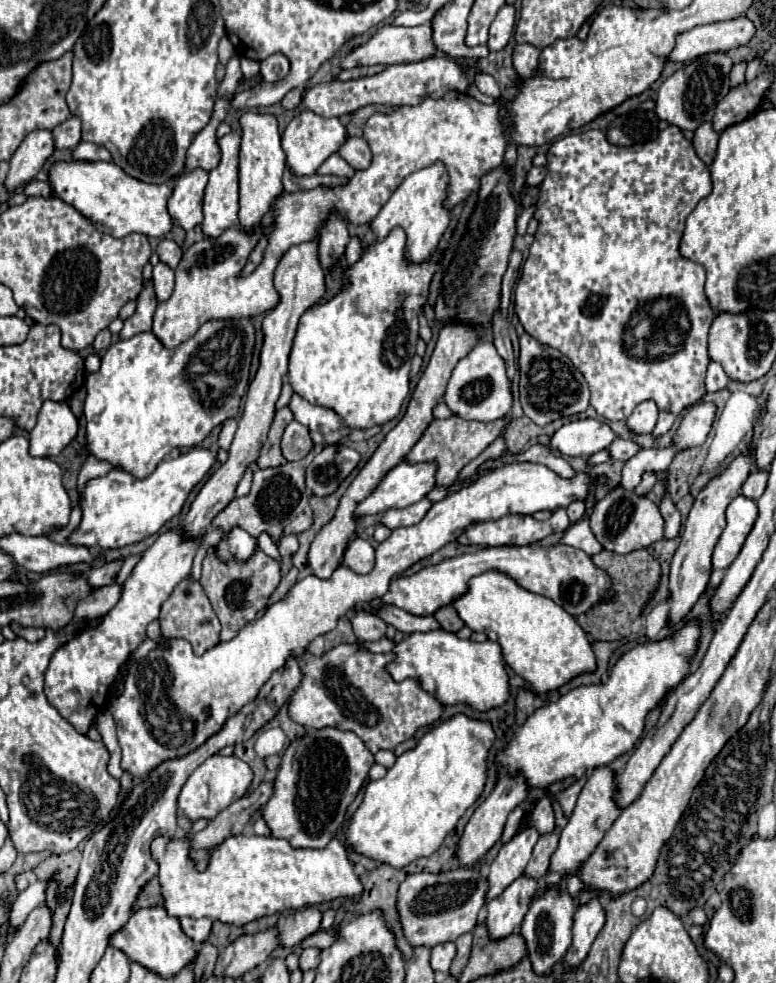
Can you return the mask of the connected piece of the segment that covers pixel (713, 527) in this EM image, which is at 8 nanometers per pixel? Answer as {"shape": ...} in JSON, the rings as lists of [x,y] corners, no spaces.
{"shape":[[[748,449],[748,453],[738,455],[726,469],[722,475],[710,479],[710,483],[700,491],[700,495],[694,501],[694,507],[686,519],[684,525],[684,533],[680,537],[680,545],[678,551],[672,557],[670,563],[670,583],[668,583],[668,597],[670,597],[670,615],[668,615],[668,625],[674,627],[676,623],[680,623],[690,609],[694,607],[694,603],[700,599],[700,595],[708,589],[708,581],[710,581],[710,573],[712,573],[712,551],[714,545],[718,543],[720,533],[726,527],[726,507],[730,505],[730,501],[734,497],[740,495],[742,483],[746,481],[746,477],[750,475],[750,469],[754,465],[754,457],[752,457],[752,449]]]}

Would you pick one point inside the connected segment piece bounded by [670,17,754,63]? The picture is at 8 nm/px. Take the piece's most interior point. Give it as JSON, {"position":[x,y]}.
{"position":[726,35]}

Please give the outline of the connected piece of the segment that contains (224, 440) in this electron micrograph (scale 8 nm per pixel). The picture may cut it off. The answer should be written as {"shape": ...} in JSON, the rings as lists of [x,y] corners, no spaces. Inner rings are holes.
{"shape":[[[226,419],[222,423],[222,431],[220,431],[220,437],[218,437],[218,447],[220,449],[228,449],[230,447],[230,443],[234,439],[234,433],[236,433],[236,427],[238,427],[236,419]]]}

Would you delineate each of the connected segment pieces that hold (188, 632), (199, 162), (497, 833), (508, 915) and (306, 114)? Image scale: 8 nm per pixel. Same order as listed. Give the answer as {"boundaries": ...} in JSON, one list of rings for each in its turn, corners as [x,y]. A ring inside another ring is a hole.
{"boundaries":[[[[186,577],[186,579],[182,579],[182,583],[176,585],[172,595],[162,605],[160,629],[162,629],[162,637],[166,637],[166,639],[182,637],[182,639],[190,641],[196,655],[202,655],[206,649],[220,643],[220,637],[218,637],[220,635],[220,623],[218,623],[218,617],[212,611],[212,605],[210,605],[206,591],[202,589],[200,581]]],[[[218,99],[214,107],[214,115],[210,123],[194,137],[194,143],[188,149],[188,159],[186,159],[186,171],[192,171],[196,167],[202,167],[206,171],[212,171],[220,163],[220,147],[218,147],[218,137],[216,129],[222,123],[230,109],[230,99]]],[[[500,775],[494,791],[490,793],[490,797],[474,811],[474,815],[470,817],[460,841],[458,841],[458,849],[456,849],[456,859],[460,867],[478,867],[480,859],[494,847],[496,841],[500,841],[502,837],[502,827],[508,819],[508,815],[526,799],[528,795],[528,787],[526,781],[522,777],[508,777],[508,775]]],[[[522,875],[512,885],[508,885],[500,897],[488,903],[486,927],[490,939],[498,941],[514,933],[514,929],[522,923],[536,891],[538,891],[538,881]]],[[[304,109],[300,111],[286,127],[284,135],[282,135],[282,149],[288,157],[288,165],[290,169],[304,177],[304,175],[314,175],[316,169],[332,155],[336,153],[342,143],[346,143],[348,139],[348,133],[346,133],[346,127],[340,123],[338,117],[332,117],[332,119],[326,119],[326,117],[320,117],[316,115],[314,111],[310,109]]]]}

